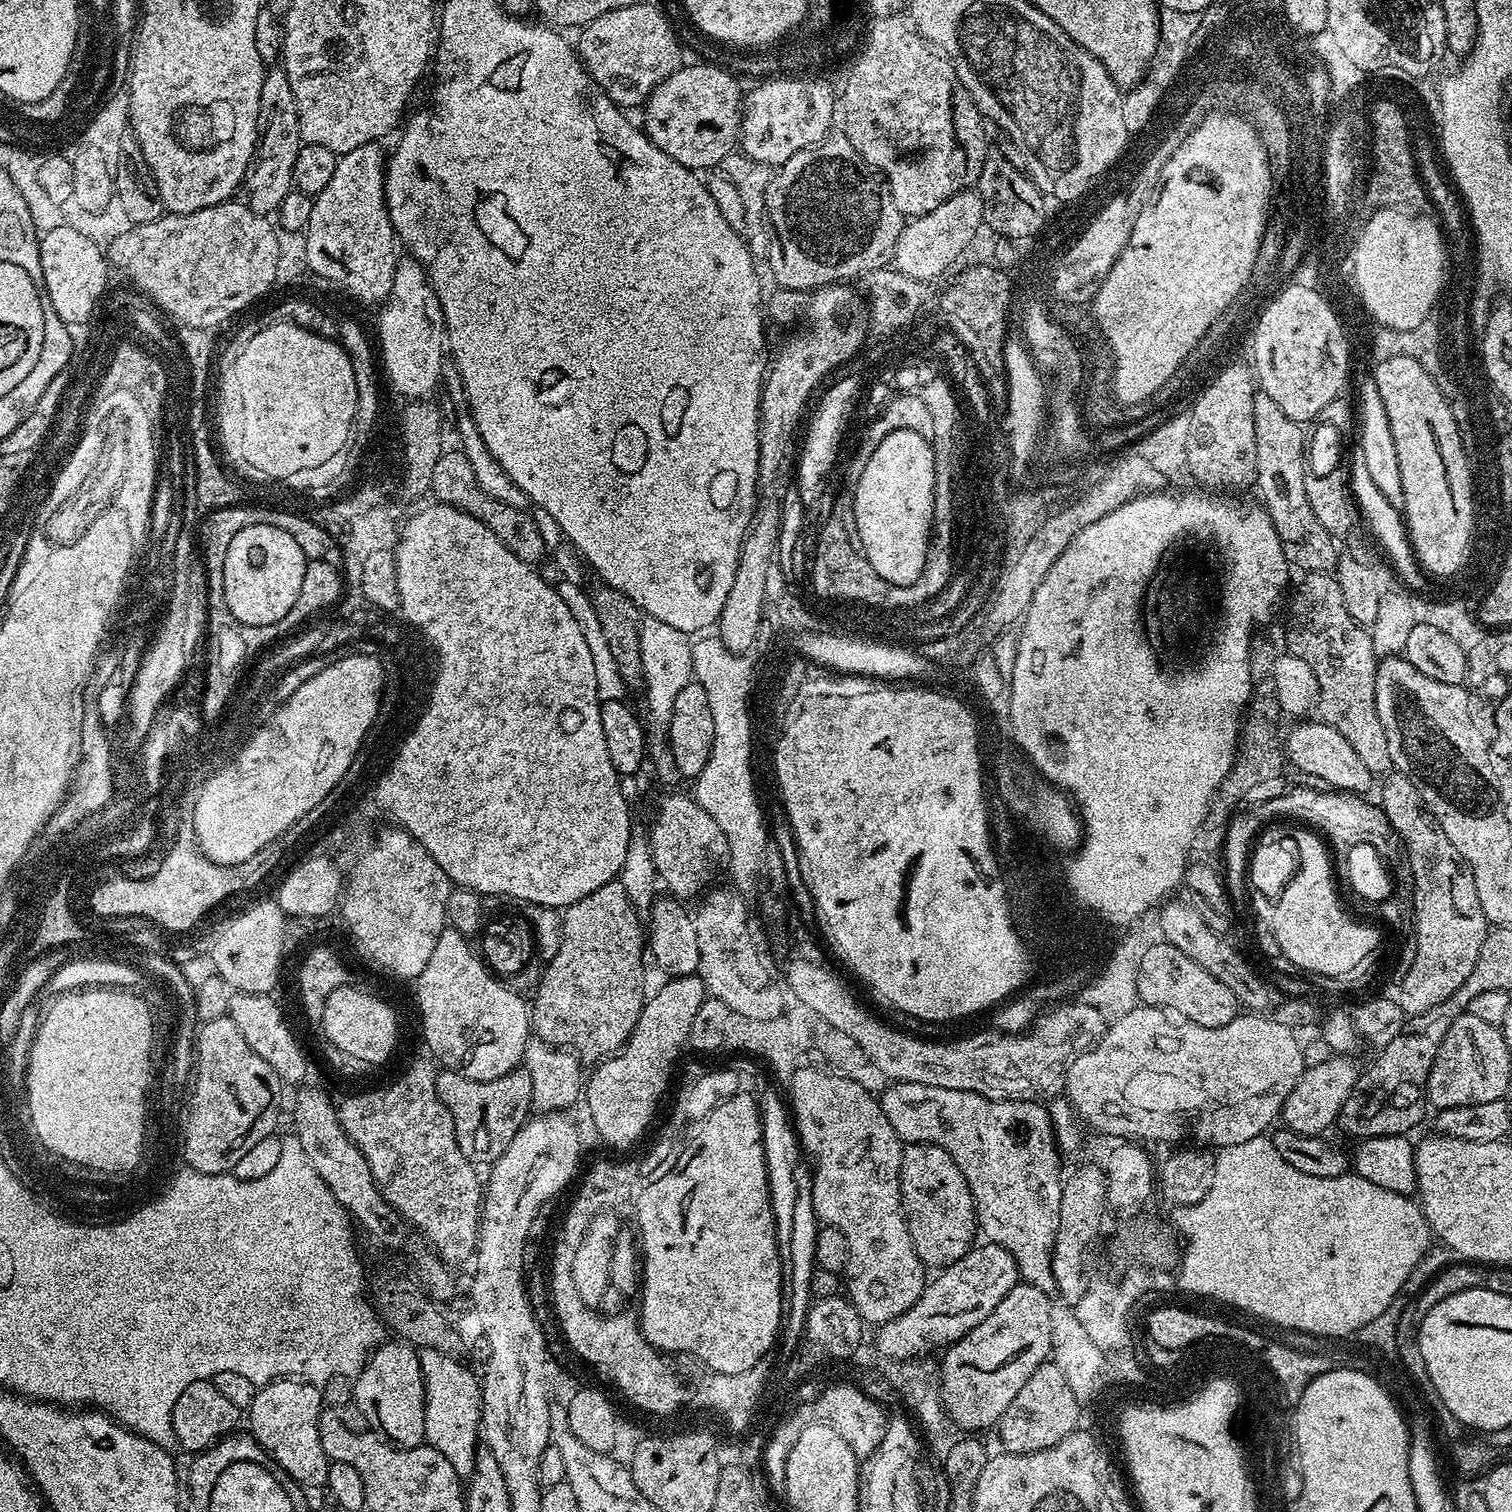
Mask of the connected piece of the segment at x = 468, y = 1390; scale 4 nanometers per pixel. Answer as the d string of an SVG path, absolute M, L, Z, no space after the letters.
M432 1348L419 1353L424 1375L424 1439L434 1450L446 1454L450 1466L461 1478L472 1475L476 1449L482 1440L480 1414L482 1384L459 1359L449 1358Z

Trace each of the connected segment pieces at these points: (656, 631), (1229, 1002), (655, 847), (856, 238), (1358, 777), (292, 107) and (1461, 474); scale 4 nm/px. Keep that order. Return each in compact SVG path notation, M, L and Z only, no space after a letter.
M648 618L641 623L640 641L642 650L642 666L644 667L644 686L642 695L648 699L648 713L643 713L642 720L646 725L646 756L650 761L650 768L656 771L656 776L666 783L672 784L681 779L676 769L674 754L668 745L668 727L670 714L674 706L674 698L682 690L682 686L693 683L692 675L692 640L689 633L674 630L674 626L666 626L666 622Z
M1169 943L1153 946L1143 955L1137 982L1141 1005L1178 1010L1178 1014L1186 1014L1186 1018L1190 1018L1190 1022L1198 1022L1198 1026L1226 1026L1238 1015L1234 990L1230 990L1230 986L1225 986L1223 982L1218 982L1210 970L1202 970L1194 958L1186 958L1182 950Z
M670 794L663 798L648 829L648 841L657 877L677 899L699 897L717 881L720 872L729 869L730 848L725 831L691 795Z
M842 134L829 135L812 148L807 148L798 154L794 154L794 158L790 158L786 163L779 165L772 173L770 186L766 186L764 210L771 236L766 263L772 267L772 276L780 283L777 285L781 289L801 294L807 293L809 290L823 288L825 284L851 281L853 279L851 276L856 276L859 272L867 274L876 272L879 268L889 267L893 263L896 247L898 246L898 238L902 234L906 223L906 217L900 213L898 206L894 206L894 198L890 194L884 177L860 157L858 150L854 150L854 146L850 146L850 142Z
M1305 719L1303 722L1296 722L1292 728L1292 733L1287 733L1283 741L1282 748L1286 753L1286 760L1300 772L1305 772L1308 776L1313 776L1313 781L1327 786L1332 790L1342 792L1354 792L1357 794L1367 793L1367 788L1374 780L1374 774L1366 770L1366 765L1358 759L1356 751L1350 747L1350 742L1334 730L1334 726L1321 722L1319 719Z
M274 64L265 71L259 106L263 126L257 137L256 152L249 164L244 186L248 188L248 206L256 213L268 216L280 206L286 194L293 191L294 163L304 145L300 134L300 119L297 117L297 103L283 65Z
M1392 357L1375 365L1374 375L1378 394L1382 394L1382 406L1386 406L1386 414L1390 418L1390 430L1394 434L1394 450L1398 450L1398 470L1402 473L1402 494L1404 507L1402 515L1408 525L1408 537L1420 559L1420 567L1433 577L1440 578L1444 574L1451 574L1452 568L1457 568L1460 560L1464 560L1464 548L1468 548L1468 524L1472 524L1472 504L1468 504L1468 468L1464 464L1464 456L1460 456L1460 443L1456 441L1456 428L1452 428L1452 416L1444 416L1444 408L1436 408L1440 400L1436 400L1434 392L1428 392L1428 376L1420 373L1419 362L1410 357Z

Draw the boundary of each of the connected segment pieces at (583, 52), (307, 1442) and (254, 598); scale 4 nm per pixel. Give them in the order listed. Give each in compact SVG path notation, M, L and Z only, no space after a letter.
M634 2L630 6L622 6L618 10L610 10L606 14L598 14L590 23L579 29L580 37L574 40L574 47L580 61L588 69L592 80L611 100L620 108L631 110L639 109L644 101L670 74L674 74L682 66L680 52L682 45L673 21L659 7L652 4Z
M271 1380L257 1387L254 1402L246 1410L250 1435L268 1451L268 1459L282 1466L282 1470L305 1490L323 1489L328 1483L330 1461L326 1450L322 1450L322 1438L318 1438L318 1420L322 1411L320 1392L317 1385L307 1384L305 1380Z
M248 522L230 542L225 556L226 604L238 622L250 626L270 626L290 613L298 601L302 555L286 530L263 522Z

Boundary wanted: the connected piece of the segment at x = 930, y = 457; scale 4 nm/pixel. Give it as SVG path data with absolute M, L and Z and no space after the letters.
M898 429L887 435L871 455L866 470L858 480L854 498L858 538L870 565L886 583L894 587L913 584L927 564L929 543L933 537L932 507L935 506L936 449L933 441L914 430Z

